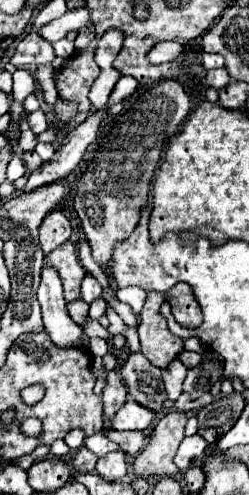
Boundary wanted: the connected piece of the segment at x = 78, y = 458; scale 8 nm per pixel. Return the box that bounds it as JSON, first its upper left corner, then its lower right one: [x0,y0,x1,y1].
[73,446,97,472]

